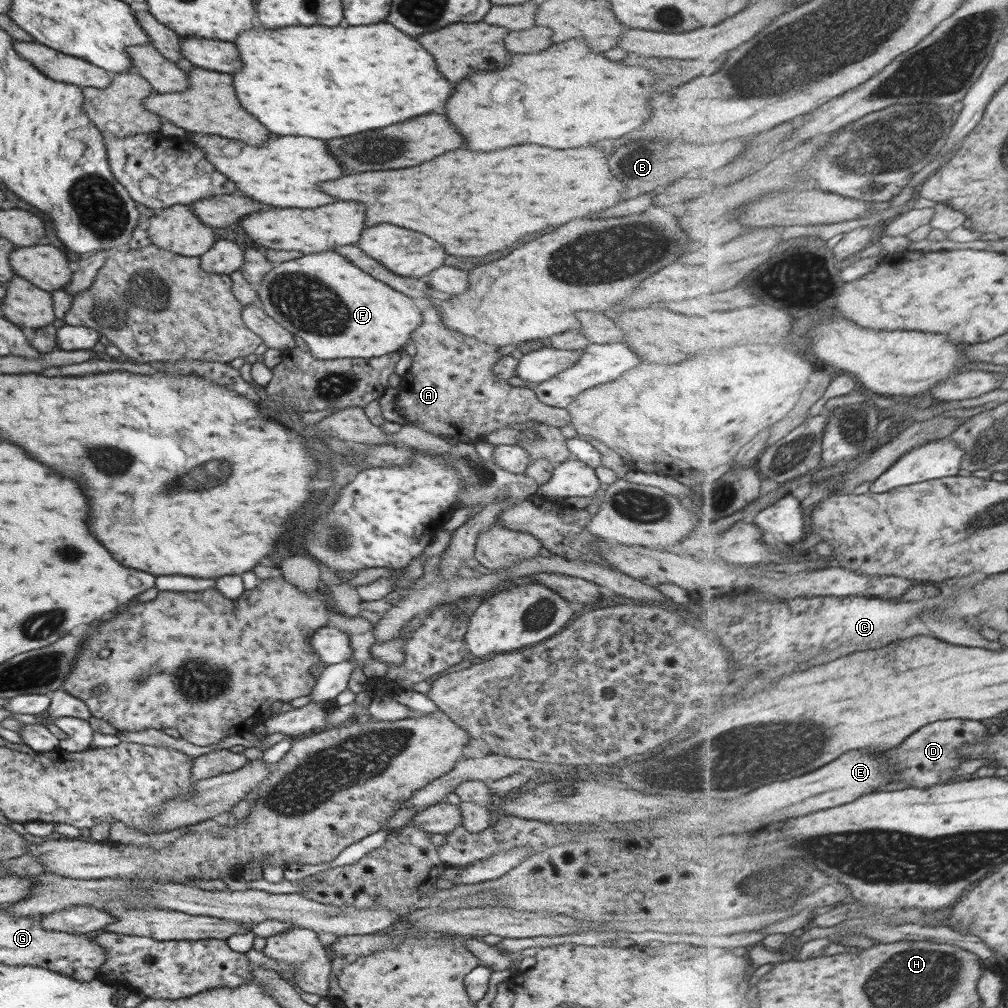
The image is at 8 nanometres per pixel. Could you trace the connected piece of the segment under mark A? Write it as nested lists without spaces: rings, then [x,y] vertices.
[[[433,306],[424,308],[421,325],[417,325],[410,336],[415,354],[409,369],[399,380],[395,396],[395,405],[403,414],[405,423],[441,438],[454,438],[473,445],[484,440],[489,432],[505,428],[507,424],[531,420],[537,425],[557,428],[570,424],[566,408],[547,406],[539,402],[532,388],[511,386],[491,374],[491,365],[505,356],[497,351],[499,346],[491,346],[448,329],[442,331],[436,325],[436,314],[439,312]]]

